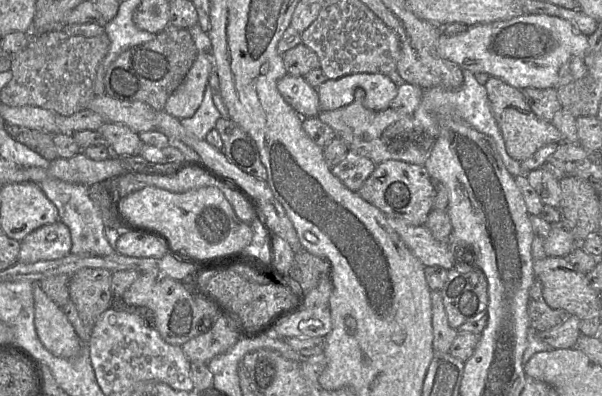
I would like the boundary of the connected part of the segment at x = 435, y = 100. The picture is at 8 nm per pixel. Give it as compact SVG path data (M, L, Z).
M463 69L463 84L457 89L446 89L443 87L432 87L424 90L419 107L413 113L415 123L431 137L436 137L439 133L440 122L448 118L458 118L468 123L477 131L491 137L495 142L497 151L507 168L514 176L522 174L520 161L514 160L507 152L503 135L499 125L493 115L487 92L484 87L489 79L486 73L475 73Z

